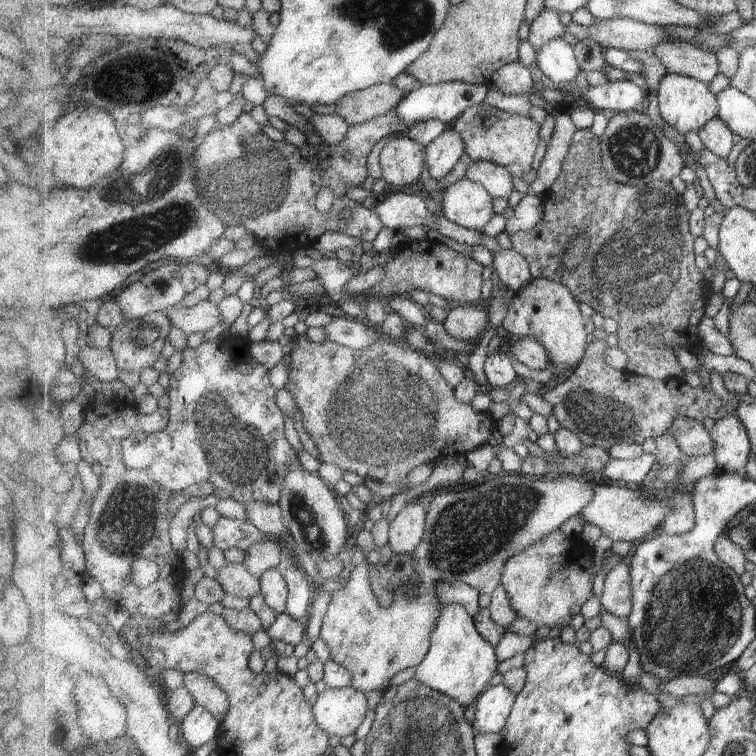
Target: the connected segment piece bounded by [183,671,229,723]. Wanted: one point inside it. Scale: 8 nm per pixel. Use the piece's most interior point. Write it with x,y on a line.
206,692

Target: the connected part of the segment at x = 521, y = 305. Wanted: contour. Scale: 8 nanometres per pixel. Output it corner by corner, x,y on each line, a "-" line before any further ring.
534,278
527,288
513,296
502,328
513,335
534,338
543,344
549,358
553,360
552,371
556,374
556,380
568,376
576,368
590,343
587,342
589,334
585,332
585,320
583,312
579,310
579,301
564,284
549,278

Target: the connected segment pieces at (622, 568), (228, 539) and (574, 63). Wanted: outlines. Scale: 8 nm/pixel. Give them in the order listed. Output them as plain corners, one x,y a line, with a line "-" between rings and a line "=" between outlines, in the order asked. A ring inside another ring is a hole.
621,560
607,573
600,604
601,608
621,618
628,618
632,613
633,586
630,562
=
220,517
212,529
215,547
219,547
221,550
240,548
246,551
260,540
269,538
247,518
240,520
=
562,37
549,41
535,51
539,68
555,84
573,84
582,71
576,49

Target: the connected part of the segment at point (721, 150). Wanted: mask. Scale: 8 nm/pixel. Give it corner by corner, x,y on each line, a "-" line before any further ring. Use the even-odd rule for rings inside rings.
717,116
699,130
698,136
707,149
712,150
721,158
727,158
736,144
737,135
723,118

